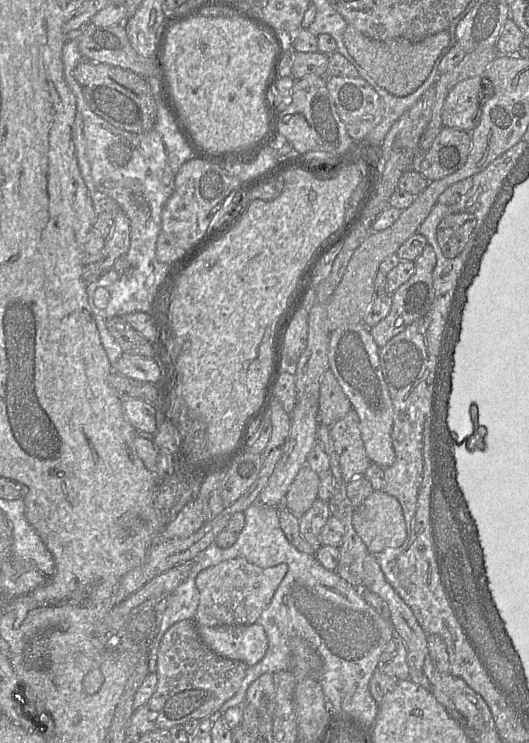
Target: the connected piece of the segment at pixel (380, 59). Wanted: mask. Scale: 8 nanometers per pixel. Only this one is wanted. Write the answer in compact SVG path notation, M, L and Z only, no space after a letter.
M348 25L343 42L348 53L380 87L394 96L407 96L427 79L441 51L449 45L450 33L443 30L419 41L375 40Z

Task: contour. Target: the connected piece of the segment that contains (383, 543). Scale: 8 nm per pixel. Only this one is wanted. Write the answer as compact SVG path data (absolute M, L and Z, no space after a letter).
M374 490L354 508L352 524L368 552L372 554L398 548L406 540L402 507L395 497L382 490Z

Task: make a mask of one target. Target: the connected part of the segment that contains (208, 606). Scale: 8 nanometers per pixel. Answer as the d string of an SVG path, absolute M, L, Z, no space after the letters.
M241 557L229 559L202 570L195 579L199 592L199 604L193 621L208 627L257 623L287 570L286 564L263 569Z

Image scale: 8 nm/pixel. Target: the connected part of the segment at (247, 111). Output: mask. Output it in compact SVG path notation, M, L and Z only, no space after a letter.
M213 8L211 15L199 15L174 25L167 37L164 64L173 105L198 146L213 155L250 155L270 132L272 112L264 90L274 62L270 35L247 19L227 9Z

